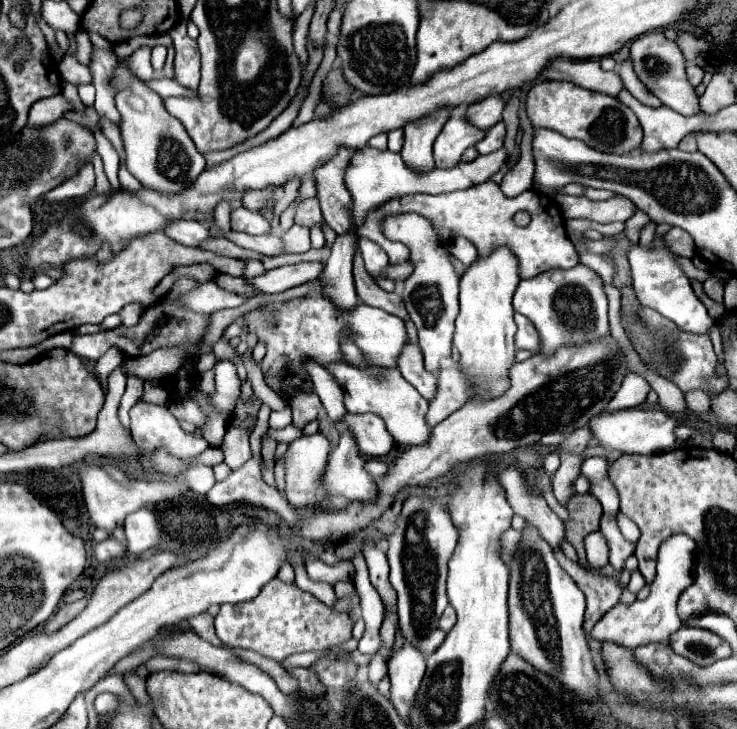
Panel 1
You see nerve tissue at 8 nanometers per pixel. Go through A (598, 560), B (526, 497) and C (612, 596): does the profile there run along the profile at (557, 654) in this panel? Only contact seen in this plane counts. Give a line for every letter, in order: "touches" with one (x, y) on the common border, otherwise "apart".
A: apart
B: touches (541, 535)
C: touches (582, 592)

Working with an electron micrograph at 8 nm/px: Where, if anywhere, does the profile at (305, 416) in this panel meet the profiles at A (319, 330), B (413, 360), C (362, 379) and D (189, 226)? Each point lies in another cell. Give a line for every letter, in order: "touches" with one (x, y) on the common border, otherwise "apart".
A: touches (292, 398)
B: apart
C: apart
D: apart

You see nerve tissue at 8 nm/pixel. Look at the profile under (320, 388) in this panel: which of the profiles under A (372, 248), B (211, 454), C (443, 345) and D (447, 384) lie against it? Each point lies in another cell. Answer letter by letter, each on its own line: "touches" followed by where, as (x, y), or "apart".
A: apart
B: apart
C: apart
D: apart

